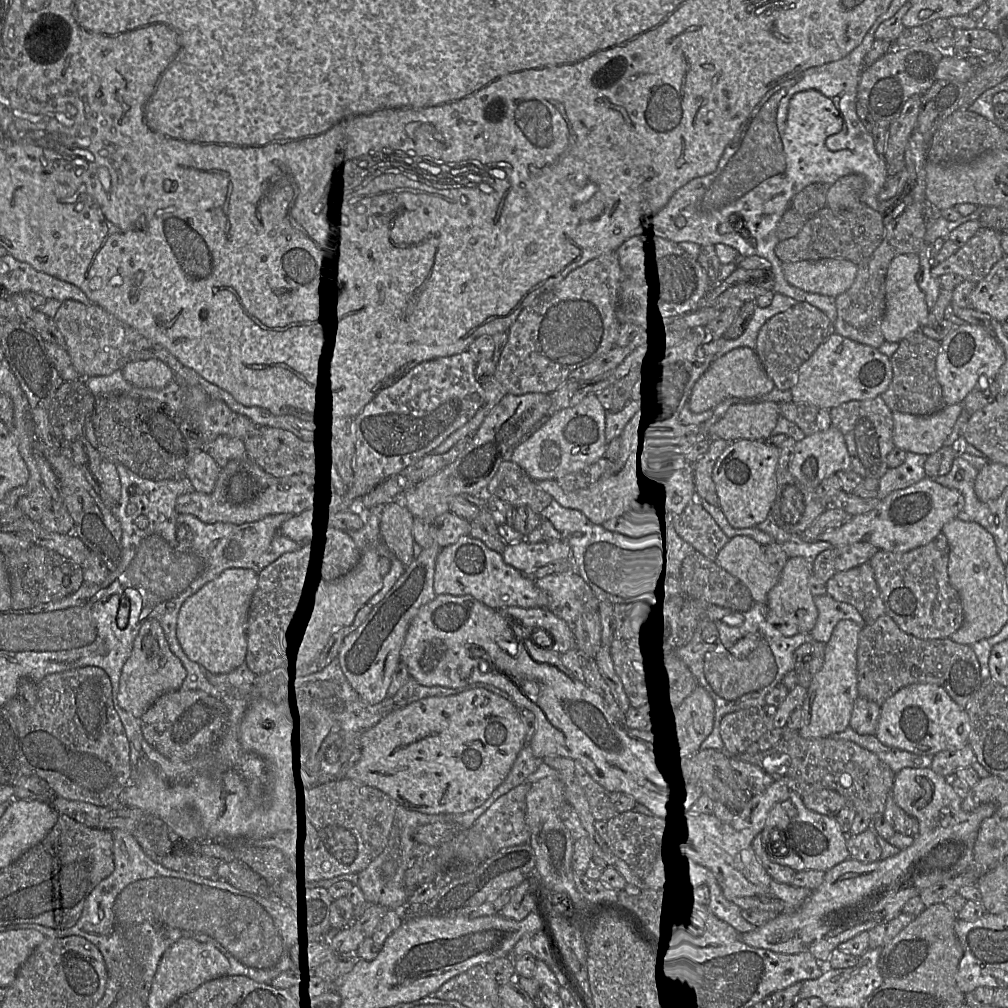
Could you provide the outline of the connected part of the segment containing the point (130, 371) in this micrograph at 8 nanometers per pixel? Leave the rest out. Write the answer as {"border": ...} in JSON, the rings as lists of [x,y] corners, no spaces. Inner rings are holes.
{"border":[[[156,358],[129,362],[121,371],[127,382],[140,388],[162,389],[173,381],[170,367]]]}

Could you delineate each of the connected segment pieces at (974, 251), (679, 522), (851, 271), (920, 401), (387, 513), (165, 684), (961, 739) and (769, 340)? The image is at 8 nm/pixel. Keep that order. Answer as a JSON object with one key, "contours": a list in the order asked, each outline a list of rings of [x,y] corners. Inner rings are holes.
{"contours":[[[[980,227],[956,253],[934,264],[931,273],[937,278],[944,274],[955,273],[964,280],[977,284],[1003,256],[1001,232]]],[[[695,499],[682,511],[676,512],[674,522],[678,530],[694,544],[696,550],[714,561],[729,538],[704,509],[701,500],[704,499]]],[[[841,258],[783,263],[786,281],[805,292],[836,297],[847,291],[857,274],[857,264]]],[[[921,330],[911,333],[899,342],[897,351],[890,358],[892,381],[888,389],[880,395],[892,412],[930,415],[947,406],[936,373],[939,350],[940,342],[927,337]]],[[[401,500],[383,506],[380,533],[387,547],[407,567],[415,557],[413,524],[415,517]]],[[[147,619],[140,627],[131,654],[122,668],[118,705],[132,716],[140,718],[161,695],[177,691],[184,678],[185,670],[170,651],[160,623],[155,619]]],[[[915,683],[905,686],[882,705],[877,738],[886,746],[919,755],[934,756],[943,750],[957,750],[968,744],[970,718],[941,686]]],[[[798,302],[788,310],[771,317],[759,330],[755,352],[768,377],[781,391],[795,384],[799,368],[818,346],[835,333],[834,323],[818,308]]]]}

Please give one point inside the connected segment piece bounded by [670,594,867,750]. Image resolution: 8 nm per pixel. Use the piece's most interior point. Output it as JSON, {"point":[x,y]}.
{"point":[746,662]}

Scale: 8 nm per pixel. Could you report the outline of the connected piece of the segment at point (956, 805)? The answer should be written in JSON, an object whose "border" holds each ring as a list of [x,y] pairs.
{"border":[[[930,767],[927,768],[903,768],[895,776],[894,786],[892,788],[892,796],[896,804],[902,808],[907,814],[911,817],[914,817],[919,822],[919,832],[917,835],[911,835],[914,837],[914,842],[911,846],[902,849],[898,854],[891,856],[886,859],[879,859],[874,862],[864,863],[849,857],[845,861],[837,864],[836,866],[829,869],[824,876],[822,884],[815,889],[807,900],[795,911],[790,913],[781,913],[778,914],[774,919],[767,922],[763,926],[757,927],[752,932],[747,932],[742,934],[741,939],[744,943],[749,946],[756,948],[768,949],[778,953],[784,954],[796,954],[800,952],[808,952],[812,954],[820,963],[823,965],[827,964],[827,961],[830,957],[831,952],[838,947],[840,943],[843,943],[854,936],[858,935],[863,931],[868,931],[873,927],[884,924],[893,918],[895,918],[900,912],[902,912],[903,906],[911,898],[919,896],[920,892],[938,882],[947,880],[949,878],[956,877],[964,873],[971,864],[974,864],[973,859],[973,848],[975,841],[977,839],[978,831],[982,821],[988,817],[991,817],[996,811],[996,804],[989,802],[979,805],[973,811],[964,811],[961,807],[962,797],[960,797],[957,792],[954,790],[953,786],[946,781],[946,778],[935,773]]]}

